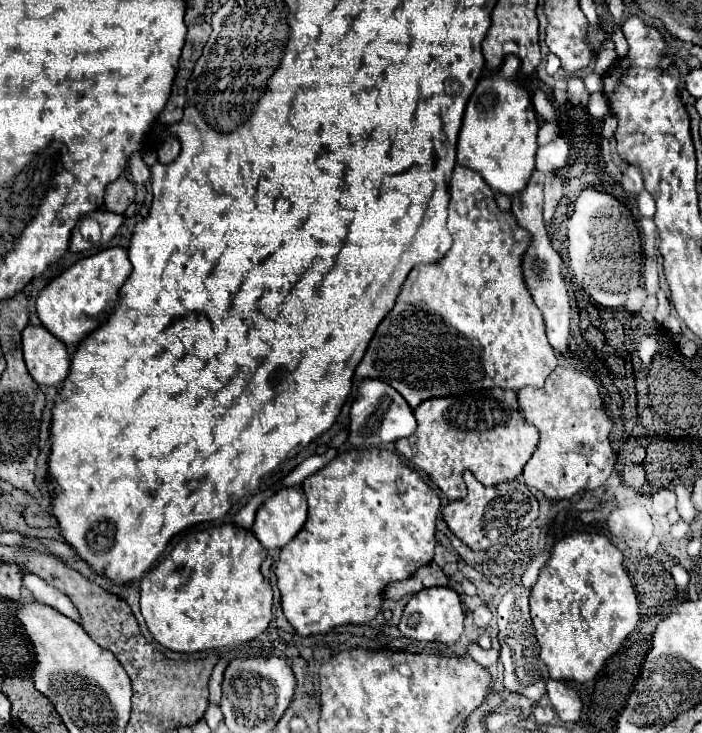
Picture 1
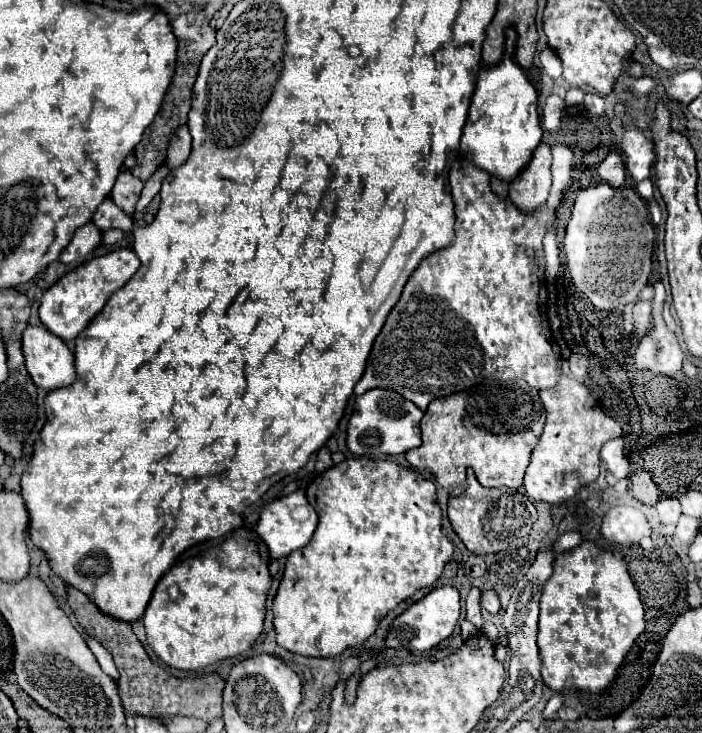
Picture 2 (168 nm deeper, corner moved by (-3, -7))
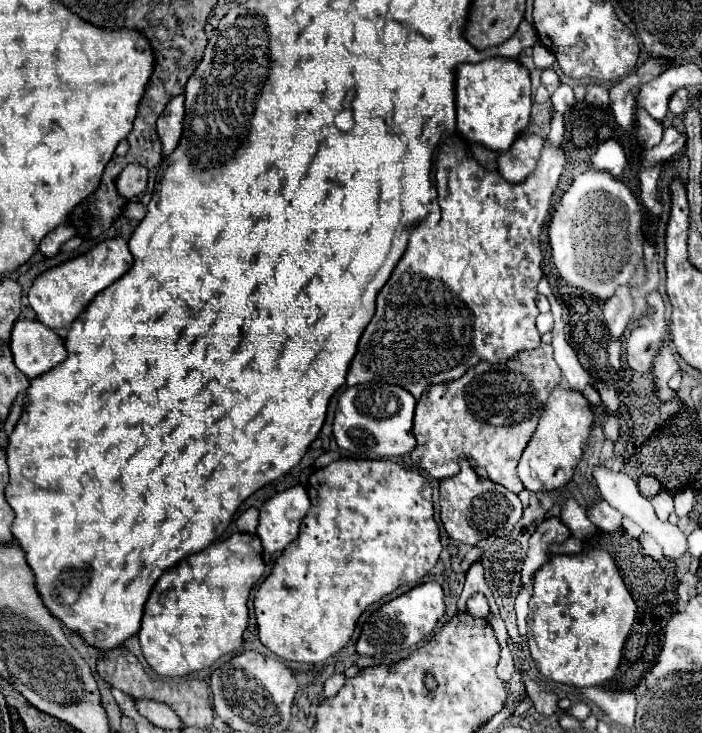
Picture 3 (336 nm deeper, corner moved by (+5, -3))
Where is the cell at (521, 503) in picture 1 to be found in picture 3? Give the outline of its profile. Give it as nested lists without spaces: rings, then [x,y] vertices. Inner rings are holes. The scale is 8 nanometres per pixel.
[[[466,456],[460,460],[460,472],[456,476],[440,480],[440,510],[446,532],[454,540],[470,546],[476,546],[488,536],[506,536],[522,518],[522,504],[518,496],[502,484],[480,478],[468,464]]]

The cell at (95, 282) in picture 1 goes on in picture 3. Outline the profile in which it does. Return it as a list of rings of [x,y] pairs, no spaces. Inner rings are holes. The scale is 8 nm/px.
[[[110,238],[100,242],[98,246],[94,246],[92,250],[88,250],[82,256],[76,256],[68,262],[62,262],[46,272],[42,272],[30,292],[28,292],[28,300],[32,310],[36,312],[38,320],[52,328],[70,328],[70,324],[80,316],[80,312],[90,304],[90,300],[104,288],[108,288],[110,284],[114,284],[122,274],[126,274],[134,264],[134,258],[128,250],[128,242],[124,238]]]

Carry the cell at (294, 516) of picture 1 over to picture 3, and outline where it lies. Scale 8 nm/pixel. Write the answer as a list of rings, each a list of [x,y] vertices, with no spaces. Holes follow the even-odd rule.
[[[302,486],[288,488],[272,496],[260,508],[258,538],[262,540],[264,552],[284,550],[296,536],[302,524],[302,518],[310,510],[310,498]]]

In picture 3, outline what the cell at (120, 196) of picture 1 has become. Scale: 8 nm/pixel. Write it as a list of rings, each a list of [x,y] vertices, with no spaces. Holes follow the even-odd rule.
[[[128,164],[118,180],[116,180],[116,188],[118,192],[122,192],[122,196],[126,198],[134,198],[136,194],[140,194],[148,184],[148,170],[140,164]]]

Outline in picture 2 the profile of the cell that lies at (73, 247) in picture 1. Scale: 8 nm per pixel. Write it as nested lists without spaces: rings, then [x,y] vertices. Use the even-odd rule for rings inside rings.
[[[84,224],[82,228],[78,228],[74,232],[74,238],[72,242],[64,248],[62,256],[60,256],[60,262],[64,264],[70,264],[74,260],[80,260],[84,256],[88,256],[90,252],[94,252],[98,246],[102,244],[102,232],[96,224]]]

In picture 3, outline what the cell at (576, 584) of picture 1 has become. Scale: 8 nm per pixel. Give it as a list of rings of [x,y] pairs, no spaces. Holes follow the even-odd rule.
[[[606,550],[550,556],[534,574],[528,644],[538,672],[554,682],[588,688],[610,680],[635,620],[636,604]]]

